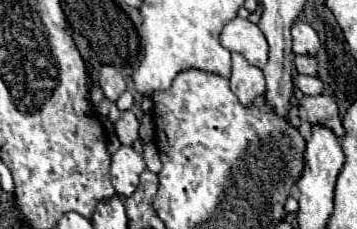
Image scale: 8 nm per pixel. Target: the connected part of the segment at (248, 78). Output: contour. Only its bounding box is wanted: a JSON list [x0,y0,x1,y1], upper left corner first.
[231,53,265,107]

